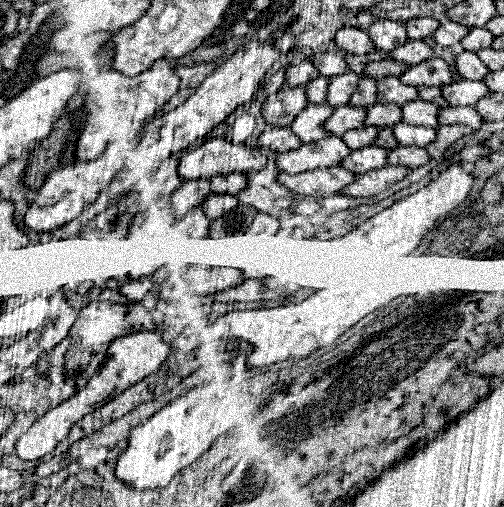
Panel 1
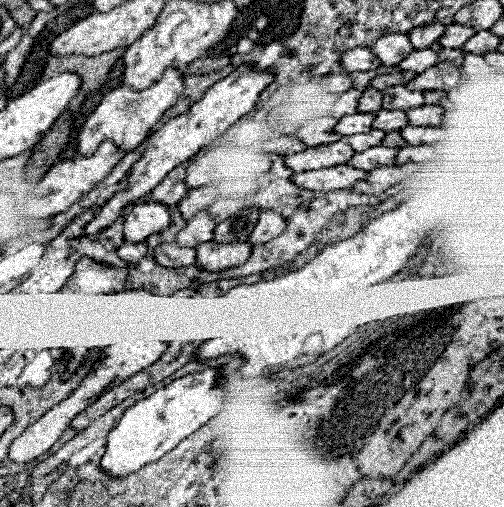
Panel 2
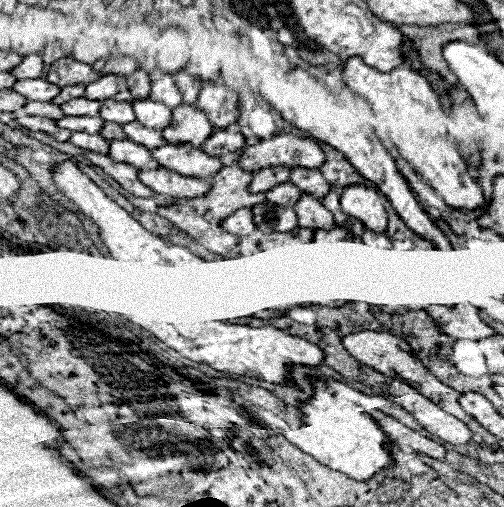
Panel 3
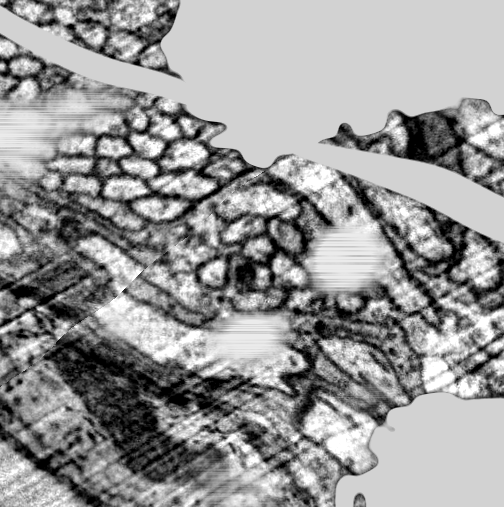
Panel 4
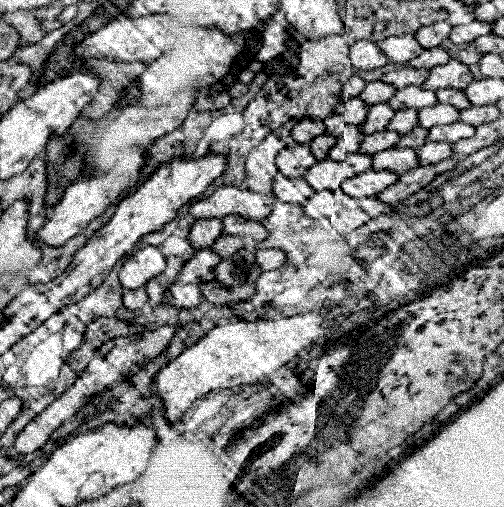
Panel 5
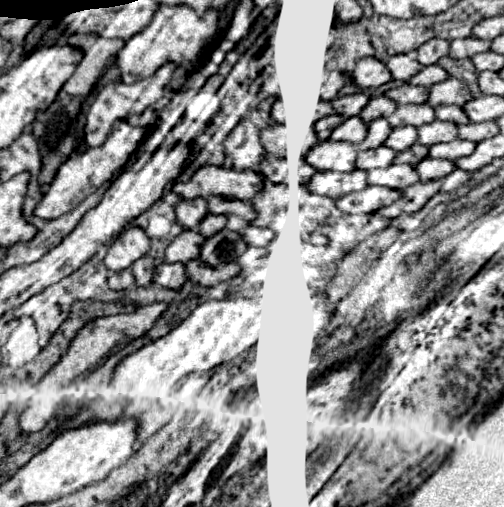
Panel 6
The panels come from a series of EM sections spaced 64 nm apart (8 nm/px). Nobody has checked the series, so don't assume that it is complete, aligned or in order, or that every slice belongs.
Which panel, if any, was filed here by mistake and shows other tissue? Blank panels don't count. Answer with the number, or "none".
none

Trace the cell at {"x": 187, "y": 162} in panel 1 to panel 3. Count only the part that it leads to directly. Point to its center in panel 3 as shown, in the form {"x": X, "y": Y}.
{"x": 289, "y": 151}

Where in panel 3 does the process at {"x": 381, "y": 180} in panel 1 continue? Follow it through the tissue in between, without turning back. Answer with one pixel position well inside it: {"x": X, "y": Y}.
{"x": 125, "y": 176}

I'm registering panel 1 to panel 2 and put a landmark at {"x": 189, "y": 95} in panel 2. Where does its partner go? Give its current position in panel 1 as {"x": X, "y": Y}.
{"x": 184, "y": 86}

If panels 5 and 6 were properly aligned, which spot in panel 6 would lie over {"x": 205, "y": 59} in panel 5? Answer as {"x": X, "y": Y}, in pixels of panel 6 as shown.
{"x": 175, "y": 38}

